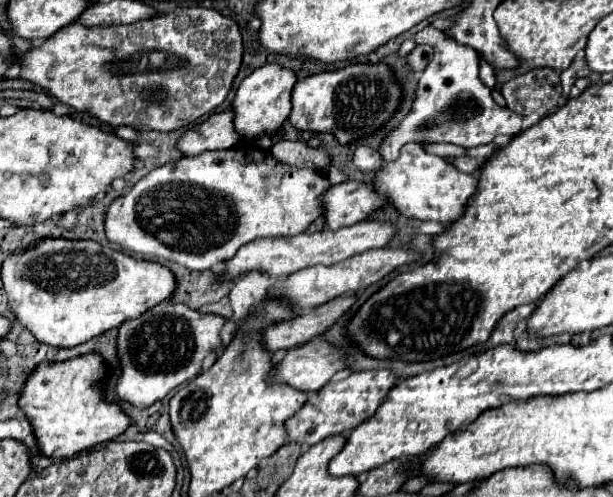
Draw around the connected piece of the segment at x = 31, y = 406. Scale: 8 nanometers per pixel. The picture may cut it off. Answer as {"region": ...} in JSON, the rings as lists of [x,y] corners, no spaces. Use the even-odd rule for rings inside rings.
{"region":[[[97,353],[79,355],[67,361],[39,363],[39,367],[29,373],[19,391],[17,407],[27,415],[41,455],[67,459],[79,451],[115,439],[129,427],[131,421],[127,415],[115,403],[107,403],[101,397],[97,383],[103,373],[103,357]]]}

